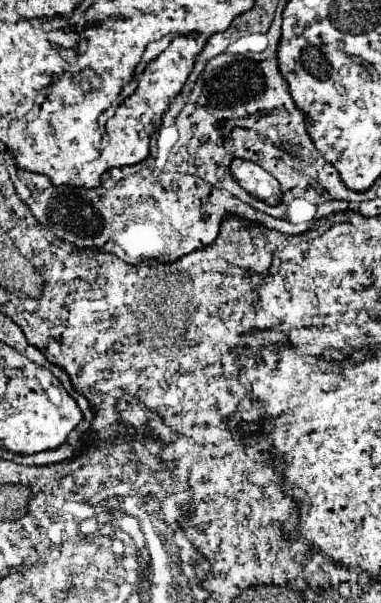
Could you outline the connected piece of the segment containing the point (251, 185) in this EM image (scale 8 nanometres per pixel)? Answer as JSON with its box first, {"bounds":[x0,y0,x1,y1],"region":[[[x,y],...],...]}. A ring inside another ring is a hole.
{"bounds":[229,158,281,204],"region":[[[233,158],[231,166],[229,166],[231,176],[255,198],[267,202],[267,204],[277,204],[281,202],[281,188],[279,182],[265,172],[261,166],[249,162],[249,160],[241,160],[241,158]]]}

